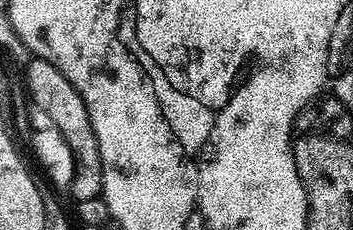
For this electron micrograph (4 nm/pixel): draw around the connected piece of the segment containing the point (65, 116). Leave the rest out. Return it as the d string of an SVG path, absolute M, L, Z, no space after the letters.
M34 57L25 65L24 73L24 89L33 108L38 108L47 117L45 120L54 126L71 148L74 170L69 196L74 196L75 202L101 197L104 171L100 159L100 143L96 143L96 131L92 131L92 119L88 119L88 107L84 107L84 99L80 99L76 87L72 87L72 83L68 83L68 79L64 79L64 75L60 75L60 71L56 71L56 67L52 67L52 63L44 59Z

